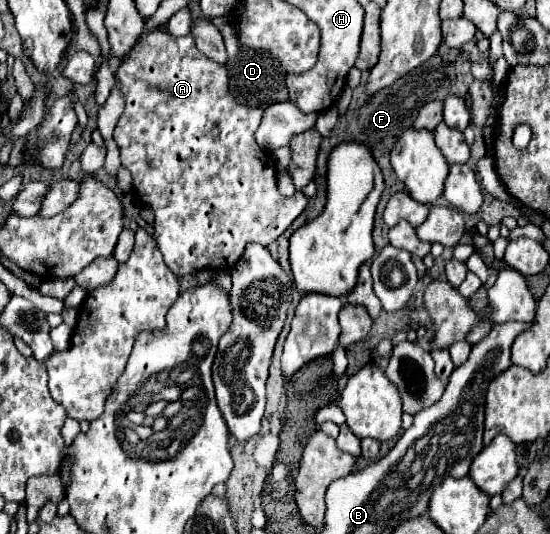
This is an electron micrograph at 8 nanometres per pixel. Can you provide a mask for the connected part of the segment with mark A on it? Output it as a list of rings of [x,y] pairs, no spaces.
[[[165,28],[145,32],[121,62],[117,78],[127,104],[113,138],[121,152],[121,164],[133,176],[135,192],[155,212],[153,236],[173,274],[185,276],[199,270],[221,270],[225,266],[229,270],[237,264],[237,258],[241,258],[249,242],[267,246],[305,210],[307,196],[303,192],[283,196],[277,190],[273,158],[265,154],[253,138],[263,108],[241,104],[233,98],[225,66],[205,58],[193,46],[191,34],[173,38]]]

